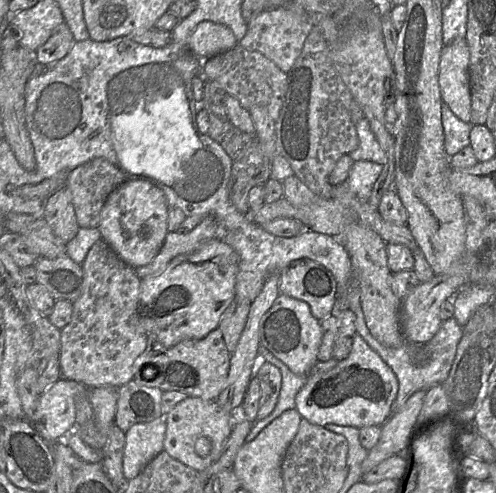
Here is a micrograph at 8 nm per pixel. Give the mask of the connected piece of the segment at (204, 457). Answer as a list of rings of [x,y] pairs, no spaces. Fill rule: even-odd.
[[[188,396],[165,416],[164,450],[174,459],[197,471],[204,471],[216,461],[231,435],[234,414],[224,411],[216,400]]]

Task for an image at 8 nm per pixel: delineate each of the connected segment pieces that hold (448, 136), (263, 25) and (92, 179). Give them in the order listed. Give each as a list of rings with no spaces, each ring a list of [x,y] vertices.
[[[444,102],[441,119],[444,131],[444,149],[448,157],[452,157],[470,145],[470,132],[473,124],[460,120]]]
[[[285,6],[268,9],[258,14],[249,24],[245,36],[237,42],[247,50],[256,51],[274,62],[287,73],[300,55],[310,31],[314,28],[313,18]]]
[[[95,158],[93,160],[90,160],[90,161],[86,162],[86,163],[78,166],[77,168],[71,170],[69,172],[68,176],[67,176],[66,182],[65,182],[63,187],[66,187],[71,193],[72,203],[73,203],[73,206],[74,206],[74,211],[75,211],[75,215],[76,215],[76,219],[77,219],[79,227],[82,227],[82,228],[98,228],[98,226],[100,224],[100,213],[101,213],[102,207],[103,207],[107,197],[109,196],[109,194],[114,189],[116,189],[119,185],[124,183],[129,178],[141,178],[141,177],[130,177],[123,170],[121,170],[121,168],[117,164],[112,164],[108,160],[106,160],[104,158]]]

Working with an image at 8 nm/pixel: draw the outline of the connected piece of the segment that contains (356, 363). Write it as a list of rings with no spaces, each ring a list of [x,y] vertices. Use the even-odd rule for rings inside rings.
[[[357,333],[352,338],[350,354],[338,361],[335,367],[323,373],[310,373],[307,382],[295,397],[295,409],[312,424],[324,427],[327,424],[353,426],[381,426],[391,415],[392,405],[398,392],[398,381],[390,367]]]

